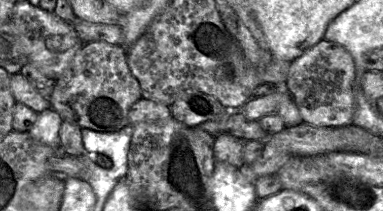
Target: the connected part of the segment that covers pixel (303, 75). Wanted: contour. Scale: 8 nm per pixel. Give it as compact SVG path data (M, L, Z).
M323 39L291 63L285 89L296 103L303 122L316 127L339 127L353 124L355 82L355 63L349 51Z

